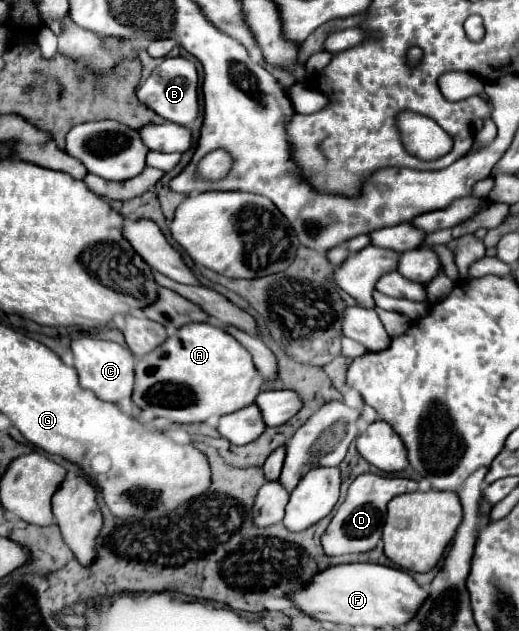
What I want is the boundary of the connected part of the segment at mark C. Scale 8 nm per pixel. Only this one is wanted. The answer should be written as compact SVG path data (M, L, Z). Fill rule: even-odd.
M77 338L71 342L71 350L75 356L75 370L79 376L79 384L85 390L91 390L97 398L105 402L119 402L133 394L133 364L135 358L129 354L127 346L117 342L97 340L97 338Z

